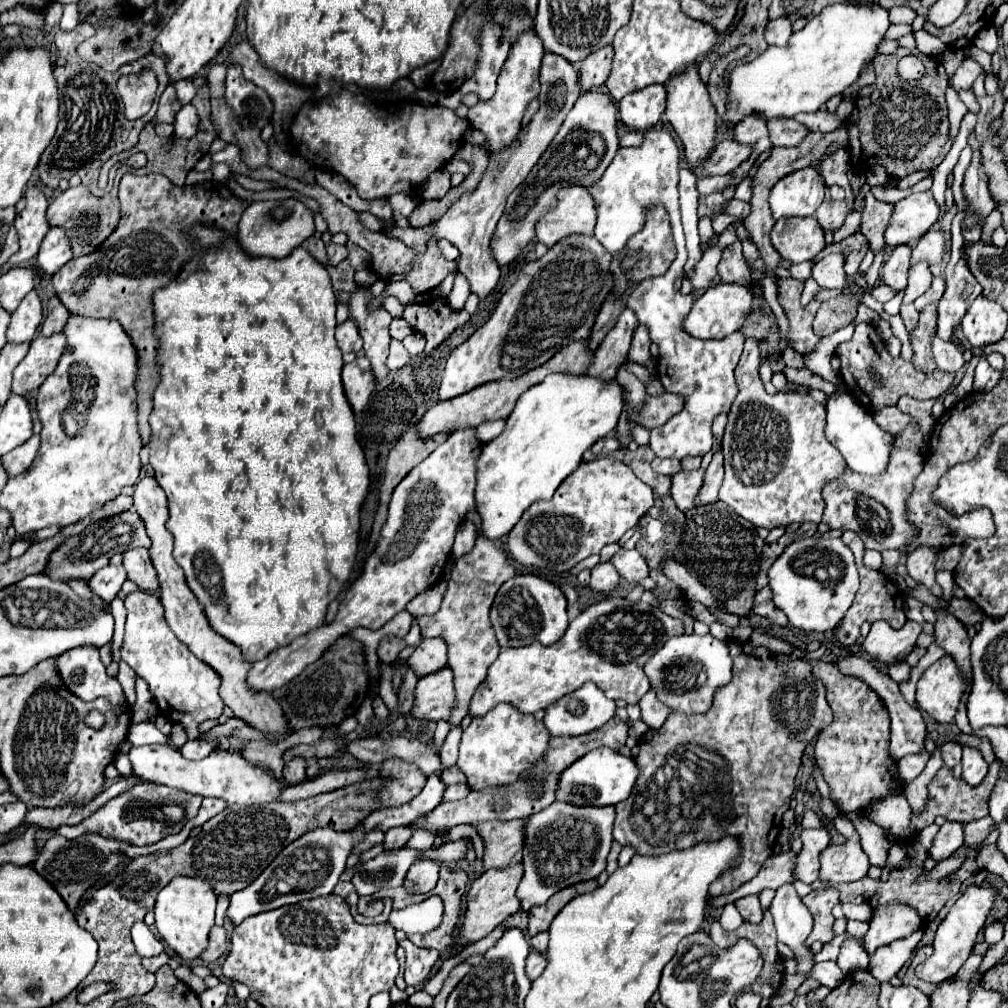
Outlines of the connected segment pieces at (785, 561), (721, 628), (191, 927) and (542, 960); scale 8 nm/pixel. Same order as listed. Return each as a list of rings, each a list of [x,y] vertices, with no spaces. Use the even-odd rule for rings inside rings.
[[[797,539],[771,565],[769,587],[773,591],[773,605],[787,615],[791,627],[819,633],[833,631],[851,607],[859,587],[853,551],[841,539]]]
[[[718,622],[709,625],[709,633],[719,640],[726,640],[732,636],[732,629]]]
[[[177,877],[157,895],[155,903],[155,927],[161,939],[183,959],[193,961],[207,949],[209,931],[215,925],[217,897],[209,883],[193,877]]]
[[[531,951],[531,953],[529,953],[529,959],[527,959],[527,971],[529,971],[531,979],[537,979],[537,977],[543,973],[545,967],[547,967],[547,957],[545,957],[545,953]]]

